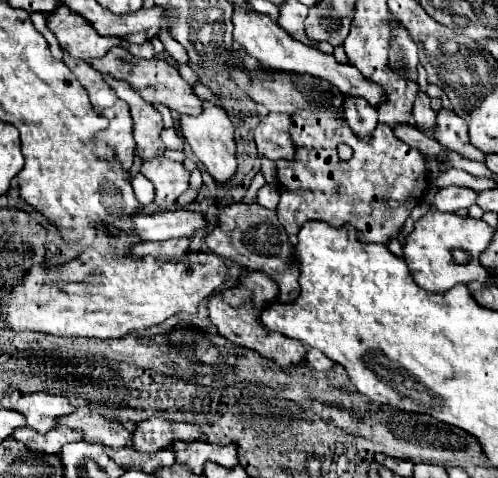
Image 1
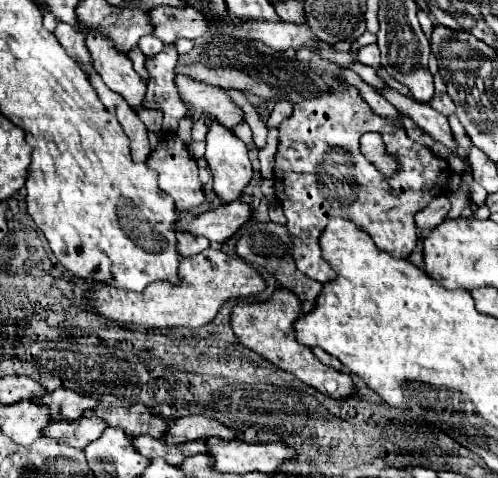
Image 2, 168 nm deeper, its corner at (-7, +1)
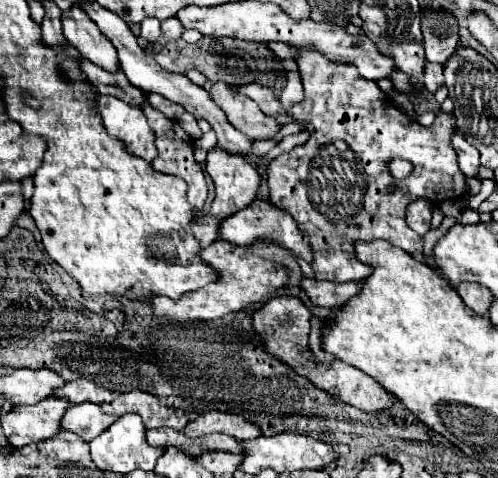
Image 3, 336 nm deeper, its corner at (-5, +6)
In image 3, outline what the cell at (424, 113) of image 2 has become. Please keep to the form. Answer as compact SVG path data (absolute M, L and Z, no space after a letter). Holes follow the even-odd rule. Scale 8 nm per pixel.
M460 132L456 134L456 140L454 140L454 150L458 154L458 162L460 162L460 170L464 172L464 176L468 178L478 178L478 168L480 168L480 162L478 162L478 150L468 144Z

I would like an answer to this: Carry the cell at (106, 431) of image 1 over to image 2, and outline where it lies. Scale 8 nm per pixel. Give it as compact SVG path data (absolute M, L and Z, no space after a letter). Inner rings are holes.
M142 403L129 408L113 407L108 411L98 408L87 411L84 415L96 415L104 419L108 426L121 427L127 435L133 438L138 435L150 435L154 439L160 439L160 435L164 435L164 427L168 427L168 423L162 417L154 415Z

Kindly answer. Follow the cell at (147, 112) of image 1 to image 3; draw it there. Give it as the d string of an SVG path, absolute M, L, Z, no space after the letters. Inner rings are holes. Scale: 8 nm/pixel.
M68 8L62 12L62 32L86 60L108 72L118 70L118 54L112 42L106 40L94 22L90 22L82 8Z

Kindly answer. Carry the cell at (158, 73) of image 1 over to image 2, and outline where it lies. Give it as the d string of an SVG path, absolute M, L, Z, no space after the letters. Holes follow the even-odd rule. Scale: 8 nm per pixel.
M176 75L174 83L182 103L194 107L198 113L208 113L216 117L216 121L220 121L224 127L232 129L236 123L244 119L242 111L236 109L236 105L230 101L224 89L212 87L188 75Z

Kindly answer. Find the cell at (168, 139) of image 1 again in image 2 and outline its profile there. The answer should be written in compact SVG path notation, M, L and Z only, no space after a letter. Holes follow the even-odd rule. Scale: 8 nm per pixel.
M166 45L164 51L160 51L160 55L148 57L145 62L150 81L148 81L148 95L144 103L164 113L162 124L164 134L176 133L178 123L186 113L184 103L176 99L176 85L172 83L176 61L178 61L178 53L174 45Z

